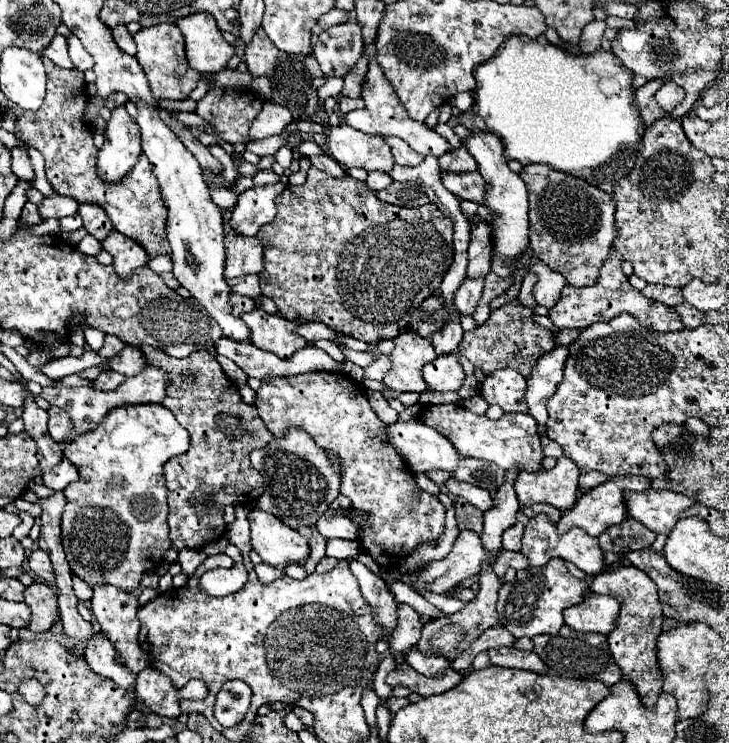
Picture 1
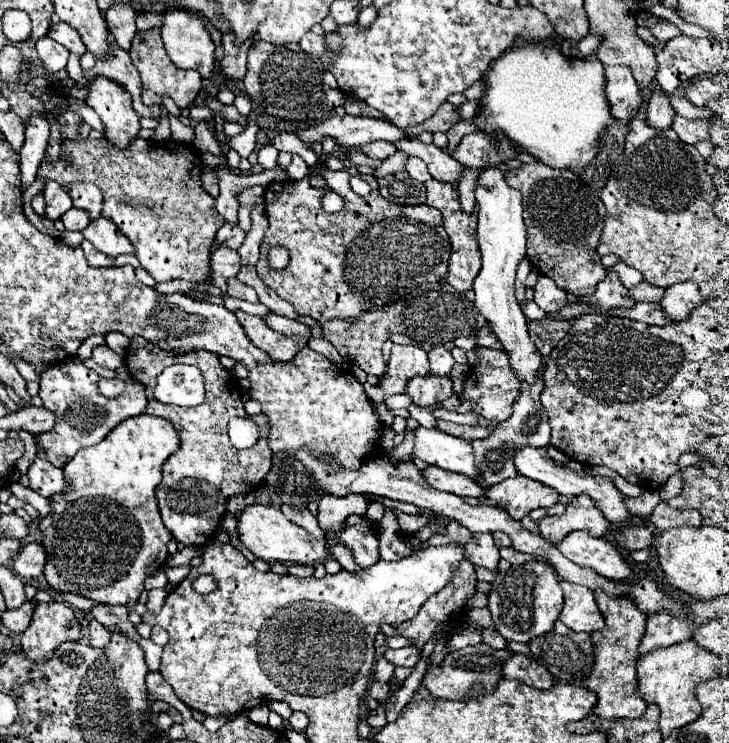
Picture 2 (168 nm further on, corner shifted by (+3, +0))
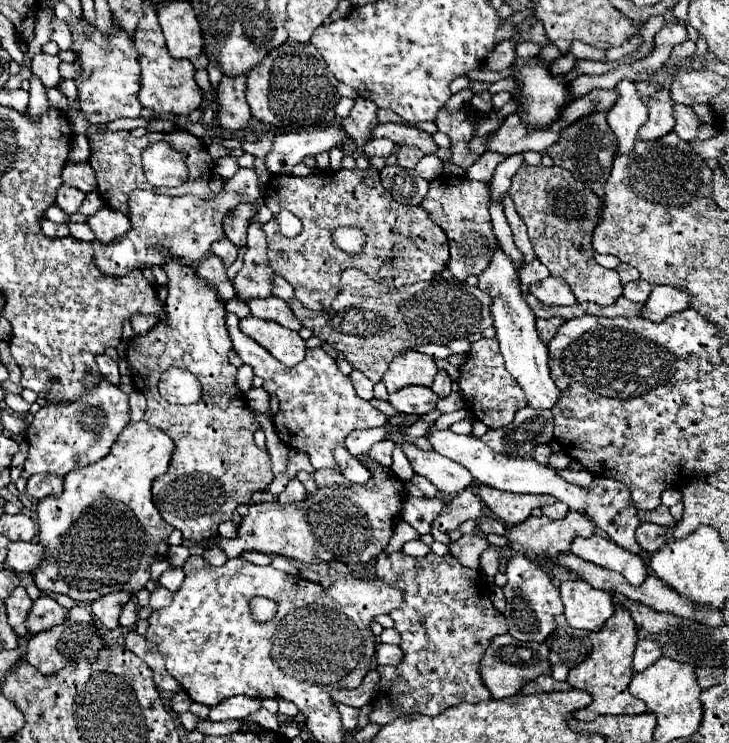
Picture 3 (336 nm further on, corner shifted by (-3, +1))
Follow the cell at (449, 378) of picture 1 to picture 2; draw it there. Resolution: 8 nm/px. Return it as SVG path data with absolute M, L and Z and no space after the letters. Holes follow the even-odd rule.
M414 377L406 385L406 395L418 407L432 407L452 395L452 381L450 377Z

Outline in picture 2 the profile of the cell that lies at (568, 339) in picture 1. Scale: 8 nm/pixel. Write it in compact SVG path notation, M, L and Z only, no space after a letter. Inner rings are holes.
M550 319L528 321L530 337L544 359L550 355L550 349L554 349L554 345L568 333L568 329L570 329L568 321L550 321Z

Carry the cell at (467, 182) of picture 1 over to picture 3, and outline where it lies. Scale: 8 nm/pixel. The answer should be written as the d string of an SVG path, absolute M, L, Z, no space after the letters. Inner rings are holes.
M378 124L372 130L372 138L388 138L398 146L402 146L402 144L416 146L426 154L436 154L436 150L438 150L438 146L430 134L426 134L418 128L412 128L412 126L402 126L402 124Z

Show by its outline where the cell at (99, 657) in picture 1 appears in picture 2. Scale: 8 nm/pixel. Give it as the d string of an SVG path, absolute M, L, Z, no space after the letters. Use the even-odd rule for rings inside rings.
M96 619L90 621L90 645L92 647L106 647L110 643L110 631L104 629L104 625L100 625Z

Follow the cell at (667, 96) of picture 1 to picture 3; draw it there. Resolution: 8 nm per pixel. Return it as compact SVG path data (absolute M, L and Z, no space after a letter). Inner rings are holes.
M658 90L652 98L648 98L650 116L648 122L640 128L638 138L640 140L656 140L674 128L674 102L670 100L668 90Z

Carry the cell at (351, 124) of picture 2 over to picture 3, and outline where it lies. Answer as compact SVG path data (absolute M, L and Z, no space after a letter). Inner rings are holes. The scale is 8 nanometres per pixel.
M342 124L278 134L270 154L266 156L266 168L274 174L290 174L292 166L302 162L306 156L328 152L330 148L342 146L348 140L350 136Z

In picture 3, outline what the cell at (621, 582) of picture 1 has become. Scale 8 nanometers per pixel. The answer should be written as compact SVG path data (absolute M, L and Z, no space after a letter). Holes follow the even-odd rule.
M616 604L614 616L608 620L608 624L600 630L590 634L592 638L592 652L590 656L568 674L568 684L572 688L586 690L592 694L592 704L580 712L574 714L578 720L594 720L596 716L608 716L608 714L642 714L646 712L646 704L642 700L636 700L628 692L628 684L632 678L632 656L634 656L634 644L638 640L636 622L632 620L628 608Z

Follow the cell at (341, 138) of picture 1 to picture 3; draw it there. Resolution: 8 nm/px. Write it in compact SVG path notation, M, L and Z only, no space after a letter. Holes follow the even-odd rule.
M374 138L364 148L364 152L366 152L368 158L372 158L372 156L386 158L386 156L392 154L392 150L394 150L394 142L392 140L386 140L386 138Z

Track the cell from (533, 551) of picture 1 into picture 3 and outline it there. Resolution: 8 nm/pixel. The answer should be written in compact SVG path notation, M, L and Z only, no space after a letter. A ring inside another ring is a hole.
M600 536L576 538L571 544L570 552L580 556L582 560L594 562L602 568L622 574L634 586L640 586L646 578L646 566L642 558L638 554L622 550L620 546L606 538Z

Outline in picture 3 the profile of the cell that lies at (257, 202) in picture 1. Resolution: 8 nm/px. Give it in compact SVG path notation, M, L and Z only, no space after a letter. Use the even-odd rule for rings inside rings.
M222 236L220 240L216 240L216 244L212 244L212 252L214 252L216 256L220 256L226 266L230 266L230 264L238 258L238 248L236 248L236 244L232 244L232 240L228 240L226 236Z

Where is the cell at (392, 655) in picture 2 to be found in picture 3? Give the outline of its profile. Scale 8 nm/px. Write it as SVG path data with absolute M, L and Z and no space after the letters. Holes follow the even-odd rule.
M378 644L376 646L376 662L382 666L396 666L404 658L404 652L400 652L400 646L392 644Z

